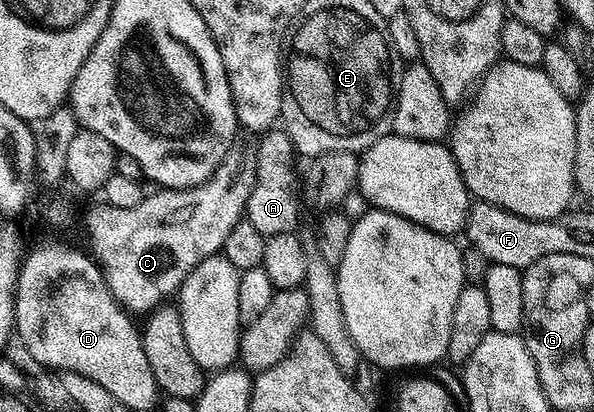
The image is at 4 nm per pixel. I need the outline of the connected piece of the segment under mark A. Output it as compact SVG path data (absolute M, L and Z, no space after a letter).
M275 127L270 131L262 134L258 138L259 146L257 147L257 175L253 183L253 191L249 195L249 203L245 220L253 223L253 227L257 227L257 231L261 231L263 237L269 238L273 235L281 235L282 233L296 232L299 225L299 205L301 206L301 185L297 180L297 169L295 173L295 160L297 154L291 145L286 133L282 128Z

